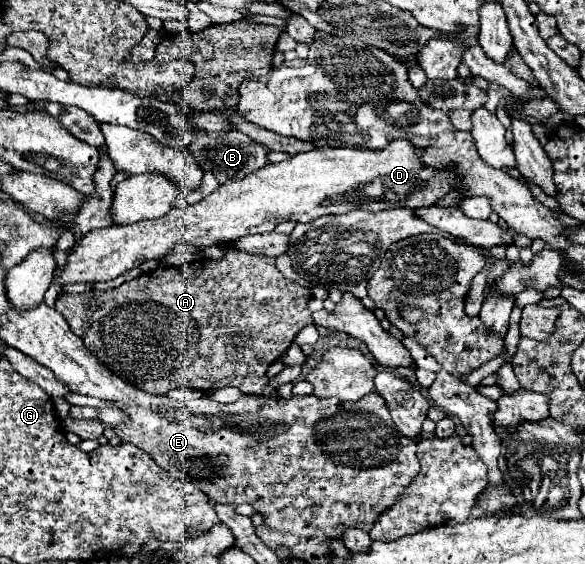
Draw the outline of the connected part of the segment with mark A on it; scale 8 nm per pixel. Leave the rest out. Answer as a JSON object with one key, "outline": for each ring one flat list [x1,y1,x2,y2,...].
{"outline":[[231,244,223,246,223,250,227,256,219,262,195,260,179,268,159,266,115,290,91,290,85,294,63,292,57,296,57,310,85,346,101,358,107,370,149,394,167,394,179,386,201,392,237,386,243,394,261,396,269,384,269,364,285,354,303,326,313,324,311,312,307,310,311,290,287,280,275,268,275,258,245,254]]}

